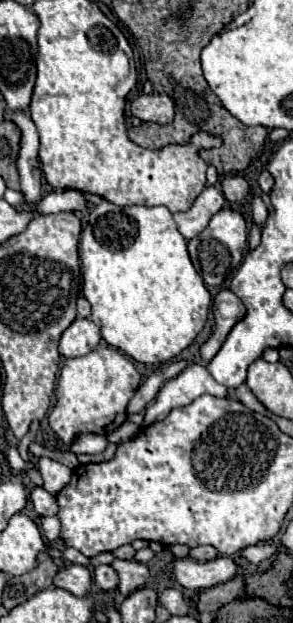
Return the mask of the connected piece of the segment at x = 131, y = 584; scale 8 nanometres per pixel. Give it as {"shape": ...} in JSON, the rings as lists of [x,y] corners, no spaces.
{"shape":[[[114,560],[112,568],[118,574],[118,590],[128,596],[148,580],[148,568],[136,560]]]}

